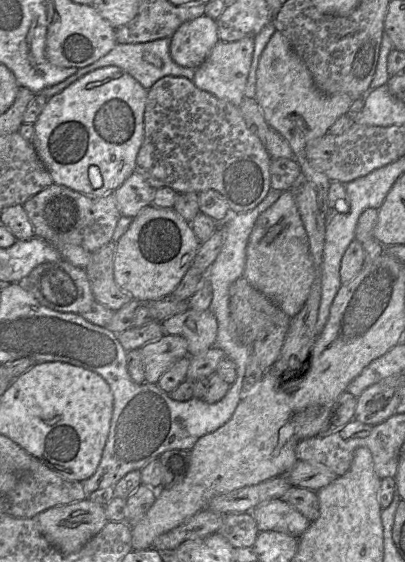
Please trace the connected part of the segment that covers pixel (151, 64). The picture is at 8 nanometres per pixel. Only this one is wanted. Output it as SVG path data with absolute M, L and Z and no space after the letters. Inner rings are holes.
M169 38L157 39L145 43L116 44L111 51L109 51L106 55L104 55L94 63L78 69L75 74L69 76L65 80L54 86L40 91L38 94L42 94L49 99L87 73L105 66L120 67L121 69L129 73L133 78L135 78L147 91L153 86L156 81L164 76L184 77L192 81L195 73L195 69L182 67L173 61L170 55Z

